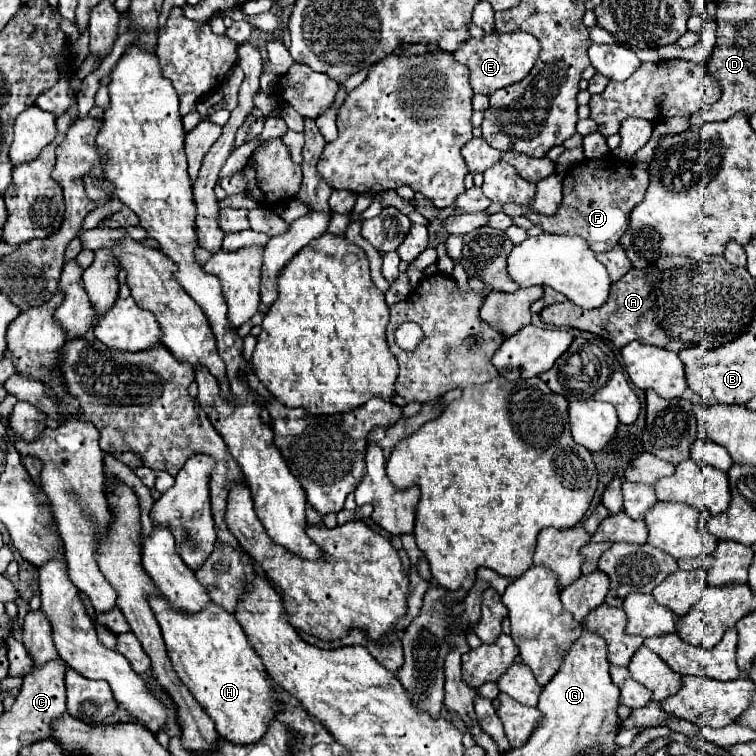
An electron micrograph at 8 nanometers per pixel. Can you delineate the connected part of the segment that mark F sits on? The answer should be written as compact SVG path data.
M586 159L586 161L574 165L566 171L566 175L564 175L564 199L562 199L562 205L560 205L556 215L546 217L546 215L538 215L538 213L526 213L526 217L530 217L534 221L534 225L542 225L546 233L580 235L588 241L588 245L596 253L604 253L604 251L614 249L618 245L620 237L626 233L626 229L630 225L630 213L644 199L646 187L648 187L648 173L642 169L636 169L628 161L624 161L624 163L616 163L616 161L596 163L594 159Z

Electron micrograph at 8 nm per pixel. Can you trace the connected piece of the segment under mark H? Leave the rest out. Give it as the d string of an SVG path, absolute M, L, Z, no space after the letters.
M162 593L150 595L148 601L162 629L168 657L178 677L212 717L216 731L222 737L232 737L232 741L240 745L260 741L268 717L276 713L276 705L272 705L272 687L268 687L264 663L250 647L236 617L212 601L196 613L174 609Z

